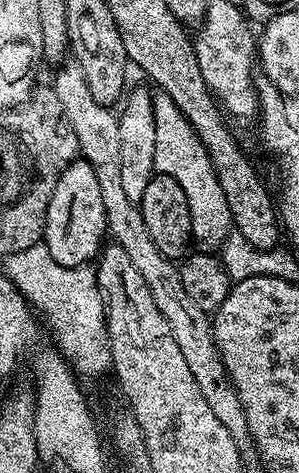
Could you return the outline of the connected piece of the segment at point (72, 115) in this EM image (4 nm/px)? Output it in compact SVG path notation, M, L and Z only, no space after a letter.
M67 62L55 71L58 72L54 75L52 90L60 101L62 114L66 116L72 133L76 133L81 158L86 159L88 165L92 165L92 173L96 173L100 197L104 200L109 238L121 245L124 253L128 253L132 260L132 265L136 265L140 277L144 277L144 285L148 285L152 301L156 301L156 309L164 313L164 321L168 321L168 329L172 329L172 337L176 337L176 345L180 345L180 353L184 353L184 362L188 364L188 369L192 369L192 377L196 377L200 393L204 393L204 401L208 401L208 406L212 413L216 413L220 425L232 433L239 448L249 448L251 442L246 411L240 405L238 390L230 385L230 379L226 376L226 366L214 343L211 320L207 312L200 310L196 301L188 297L184 281L180 281L179 264L156 249L156 241L152 241L152 233L148 233L148 225L144 225L141 206L133 203L128 198L128 193L124 193L124 184L120 178L120 125L117 114L92 97L88 81L84 81L84 71L78 63Z

